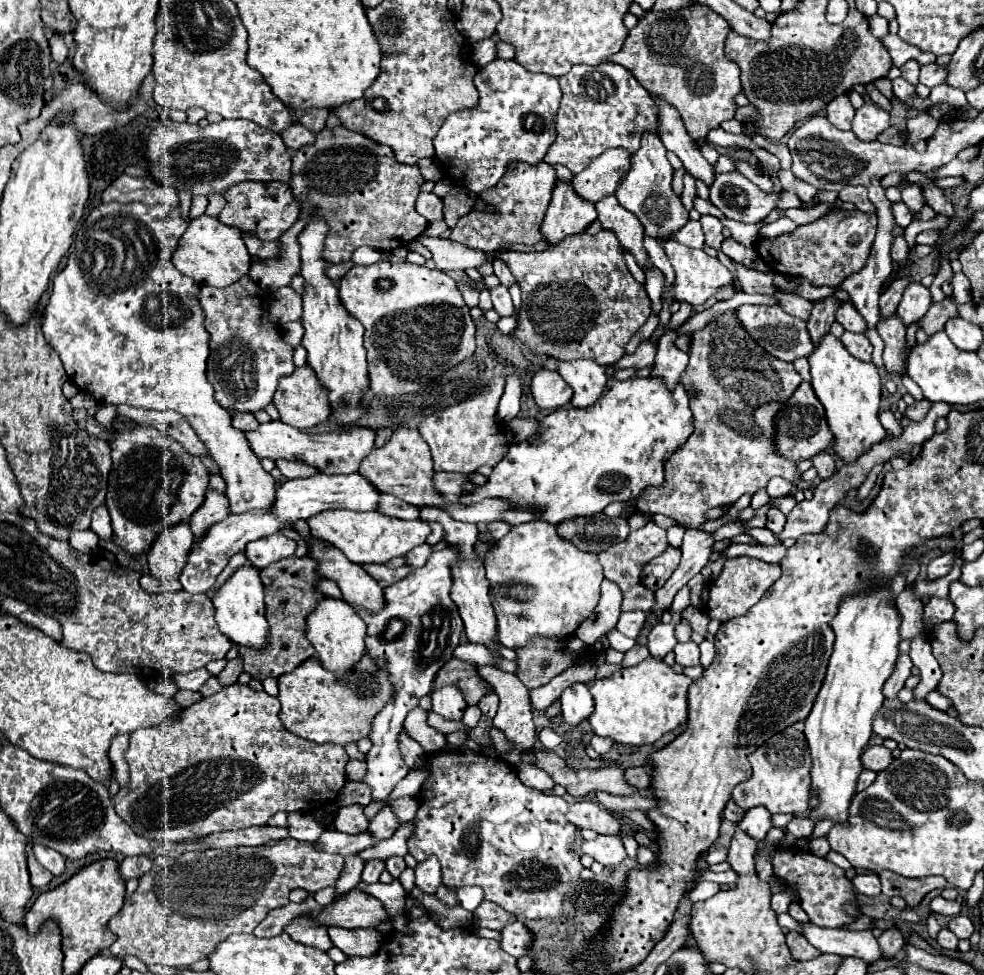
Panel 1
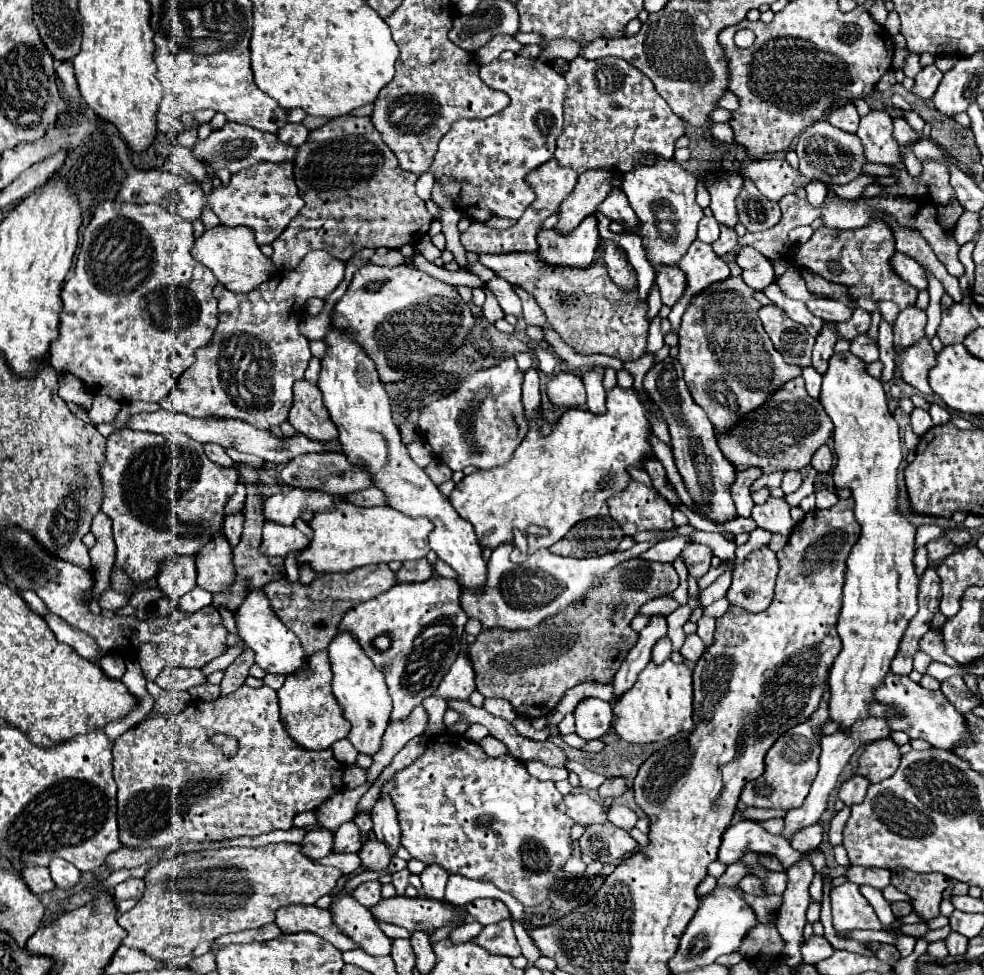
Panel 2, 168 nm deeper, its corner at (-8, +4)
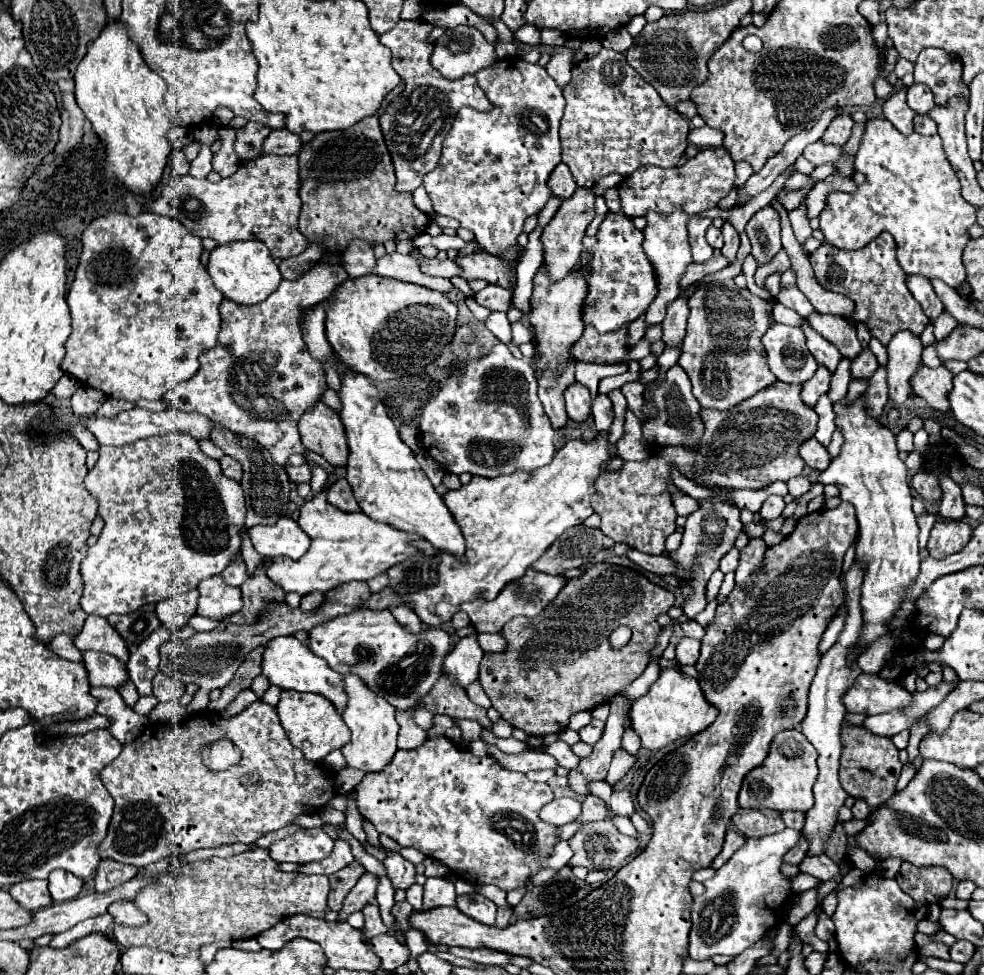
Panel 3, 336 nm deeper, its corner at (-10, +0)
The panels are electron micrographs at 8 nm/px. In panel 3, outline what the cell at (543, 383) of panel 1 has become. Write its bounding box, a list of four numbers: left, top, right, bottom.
[565,382,591,422]

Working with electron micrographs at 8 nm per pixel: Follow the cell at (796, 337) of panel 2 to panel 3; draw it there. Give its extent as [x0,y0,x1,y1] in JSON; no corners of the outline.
[761,324,817,384]

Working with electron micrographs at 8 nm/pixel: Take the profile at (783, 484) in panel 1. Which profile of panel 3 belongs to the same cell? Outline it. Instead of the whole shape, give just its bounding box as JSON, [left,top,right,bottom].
[787,476,811,498]

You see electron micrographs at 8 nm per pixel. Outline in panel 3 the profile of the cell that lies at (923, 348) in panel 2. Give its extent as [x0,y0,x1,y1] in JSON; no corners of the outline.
[911,366,953,412]

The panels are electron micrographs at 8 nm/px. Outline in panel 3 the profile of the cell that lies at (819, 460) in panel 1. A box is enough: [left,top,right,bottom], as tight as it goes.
[799,436,831,472]

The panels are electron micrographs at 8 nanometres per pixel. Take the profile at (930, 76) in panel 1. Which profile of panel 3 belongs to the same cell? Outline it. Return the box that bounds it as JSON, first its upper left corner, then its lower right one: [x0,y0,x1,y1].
[907,84,935,114]

